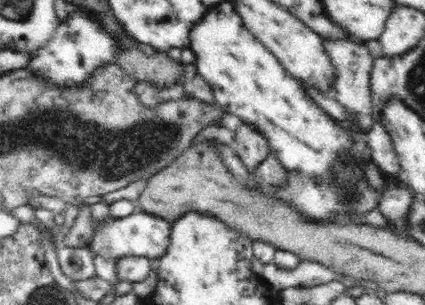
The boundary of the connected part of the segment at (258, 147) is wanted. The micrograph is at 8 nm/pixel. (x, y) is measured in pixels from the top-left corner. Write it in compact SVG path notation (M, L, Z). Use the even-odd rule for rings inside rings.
M240 122L241 125L234 131L234 141L237 142L236 154L248 171L253 173L259 167L259 163L263 163L269 155L268 141L252 125Z

